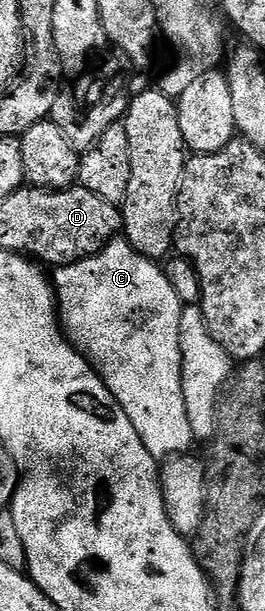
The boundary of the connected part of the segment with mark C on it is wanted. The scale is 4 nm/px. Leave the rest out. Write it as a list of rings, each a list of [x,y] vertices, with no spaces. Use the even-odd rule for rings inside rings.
[[[117,239],[111,241],[105,249],[82,259],[78,263],[61,265],[54,273],[54,288],[58,300],[58,312],[67,336],[86,354],[93,366],[98,367],[98,372],[104,379],[104,386],[112,392],[114,399],[126,411],[126,419],[134,423],[134,431],[138,431],[138,439],[142,439],[142,447],[150,451],[150,455],[157,459],[175,457],[177,453],[188,453],[191,445],[194,444],[192,428],[186,419],[186,399],[182,395],[182,315],[185,311],[184,302],[178,299],[178,291],[170,283],[167,272],[157,262],[149,257],[144,257],[127,239]]]

